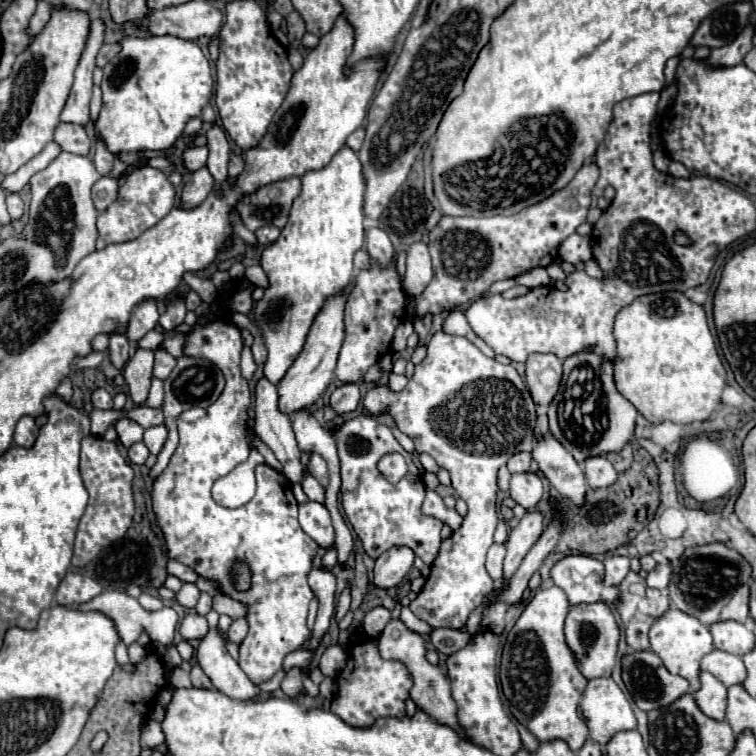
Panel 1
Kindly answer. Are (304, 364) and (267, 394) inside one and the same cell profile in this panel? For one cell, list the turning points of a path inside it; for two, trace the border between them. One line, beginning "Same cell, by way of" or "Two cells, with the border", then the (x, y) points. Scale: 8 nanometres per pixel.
Two cells, with the border (277, 386), (277, 393), (279, 394), (279, 411), (281, 411), (281, 413), (286, 413), (287, 415), (291, 416)

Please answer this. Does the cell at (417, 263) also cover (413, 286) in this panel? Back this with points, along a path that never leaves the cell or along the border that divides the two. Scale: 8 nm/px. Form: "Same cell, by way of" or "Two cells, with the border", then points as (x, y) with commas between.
Same cell, by way of (413, 275)

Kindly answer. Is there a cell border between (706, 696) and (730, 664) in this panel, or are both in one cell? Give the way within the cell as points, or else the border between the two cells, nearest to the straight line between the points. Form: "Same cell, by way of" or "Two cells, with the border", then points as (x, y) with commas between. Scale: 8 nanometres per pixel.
Two cells, with the border (700, 672), (706, 671), (711, 673), (728, 688)

